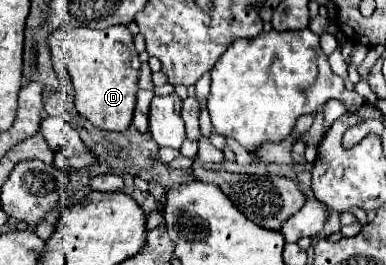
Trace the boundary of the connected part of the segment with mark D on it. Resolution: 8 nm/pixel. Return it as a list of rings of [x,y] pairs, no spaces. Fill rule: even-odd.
[[[126,26],[106,30],[58,28],[48,38],[54,58],[60,58],[68,70],[76,92],[76,110],[94,126],[110,132],[124,132],[132,124],[138,96],[140,60],[134,48],[134,36]]]

